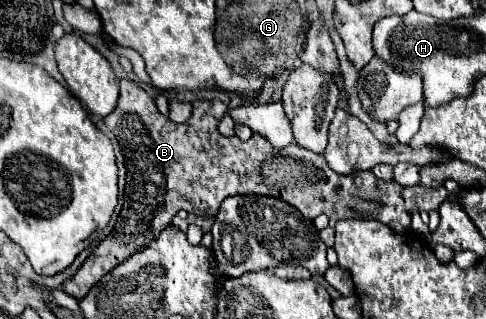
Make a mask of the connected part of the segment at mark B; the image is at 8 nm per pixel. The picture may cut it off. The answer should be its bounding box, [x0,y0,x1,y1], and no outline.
[63,79,449,299]

